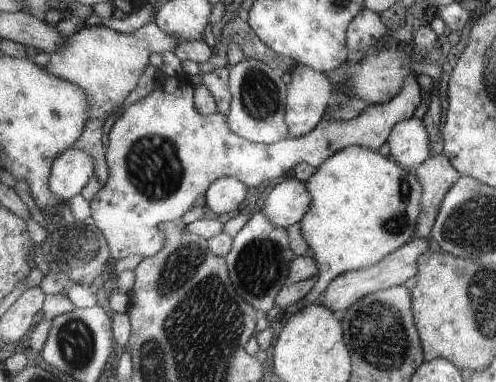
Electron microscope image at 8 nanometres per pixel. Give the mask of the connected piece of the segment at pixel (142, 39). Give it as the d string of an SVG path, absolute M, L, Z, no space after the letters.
M149 22L147 26L139 28L133 34L121 34L103 24L83 26L67 40L69 44L61 52L51 54L51 60L45 68L87 90L91 98L89 120L103 118L107 114L115 114L119 106L127 100L127 96L133 92L133 88L137 88L141 74L151 64L151 56L155 52L165 56L167 52L173 52L181 44L177 36L167 34L157 22L153 24Z

